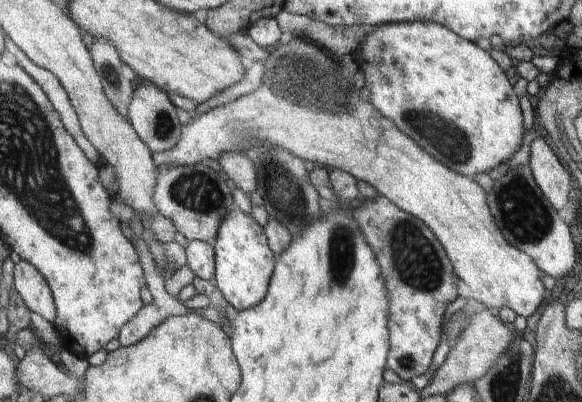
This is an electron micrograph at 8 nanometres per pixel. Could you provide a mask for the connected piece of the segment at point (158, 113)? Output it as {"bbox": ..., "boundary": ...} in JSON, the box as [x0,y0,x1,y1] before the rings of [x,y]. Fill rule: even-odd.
{"bbox":[128,83,183,153],"boundary":[[[153,83],[141,85],[136,89],[129,106],[128,117],[139,137],[150,147],[152,153],[169,151],[181,139],[183,125],[179,119],[178,107],[169,99],[166,91]]]}

